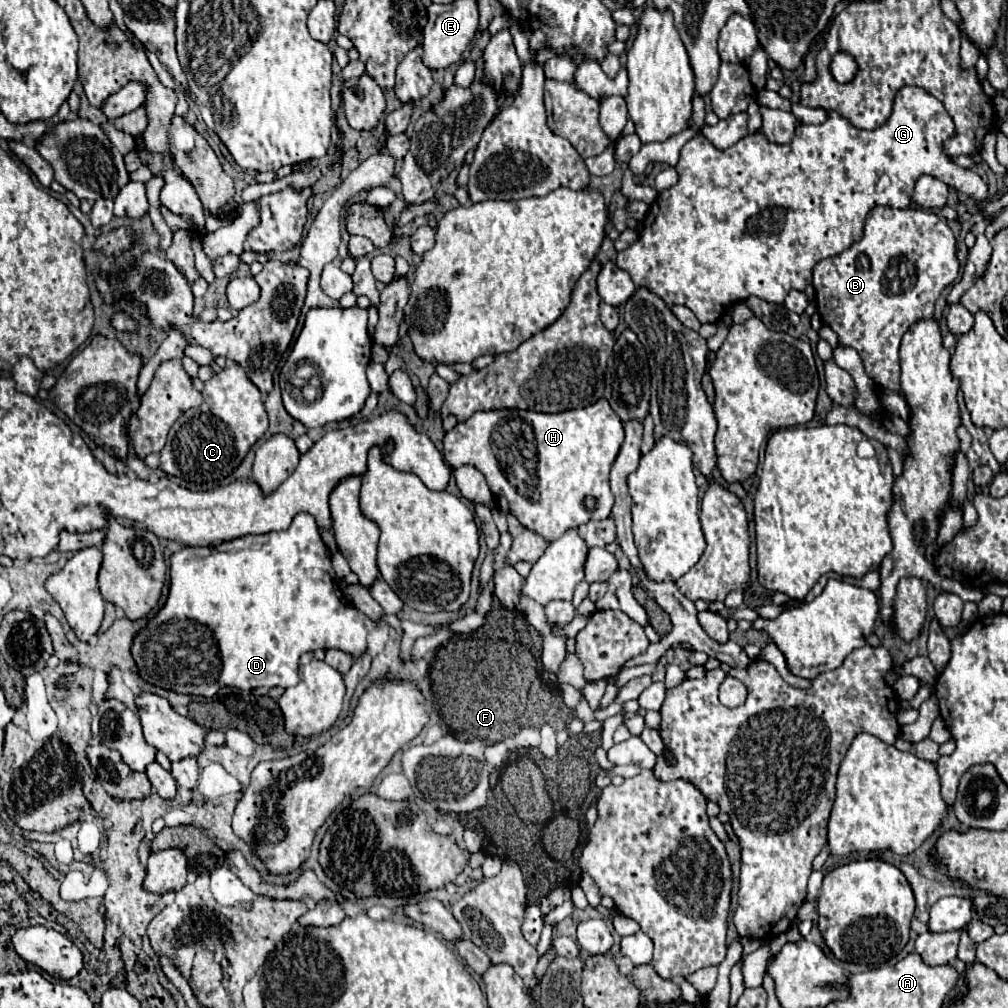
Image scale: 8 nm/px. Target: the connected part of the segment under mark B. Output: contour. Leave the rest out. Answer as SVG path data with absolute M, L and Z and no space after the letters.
M875 207L869 211L867 219L865 219L865 227L863 227L863 237L859 241L855 241L849 249L845 249L841 255L837 257L829 257L829 259L823 259L815 265L813 269L813 287L815 287L815 305L817 305L817 313L821 315L821 321L825 325L829 325L837 335L839 335L839 345L849 345L851 349L855 349L865 365L865 373L877 383L877 385L883 385L891 391L897 391L901 393L899 389L899 375L901 375L901 369L899 369L899 345L901 345L901 339L903 335L911 329L911 325L915 325L917 321L921 319L929 319L933 317L933 309L935 309L935 303L941 295L941 291L951 285L955 279L959 277L959 259L957 259L957 247L955 247L955 237L951 233L951 229L947 227L945 221L941 221L933 211L923 211L923 209L891 209L891 207Z

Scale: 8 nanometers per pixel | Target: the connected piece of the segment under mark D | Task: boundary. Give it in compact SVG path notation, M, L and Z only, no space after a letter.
M299 513L285 531L245 535L217 547L183 547L173 553L167 603L133 639L131 655L141 675L153 685L213 697L221 687L293 687L299 681L297 661L305 651L339 649L359 657L373 629L375 623L341 597L331 557L313 515Z

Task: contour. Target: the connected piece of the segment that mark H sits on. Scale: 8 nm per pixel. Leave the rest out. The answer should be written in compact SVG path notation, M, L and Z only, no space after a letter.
M599 399L589 407L561 413L535 413L519 409L475 413L445 435L443 453L451 467L477 467L485 475L487 485L501 507L509 509L521 525L539 533L541 537L545 537L545 541L555 541L569 527L577 529L587 521L605 519L611 515L615 499L609 489L609 471L613 461L617 459L623 437L625 431L621 419L617 417L617 413L613 413L607 399Z

